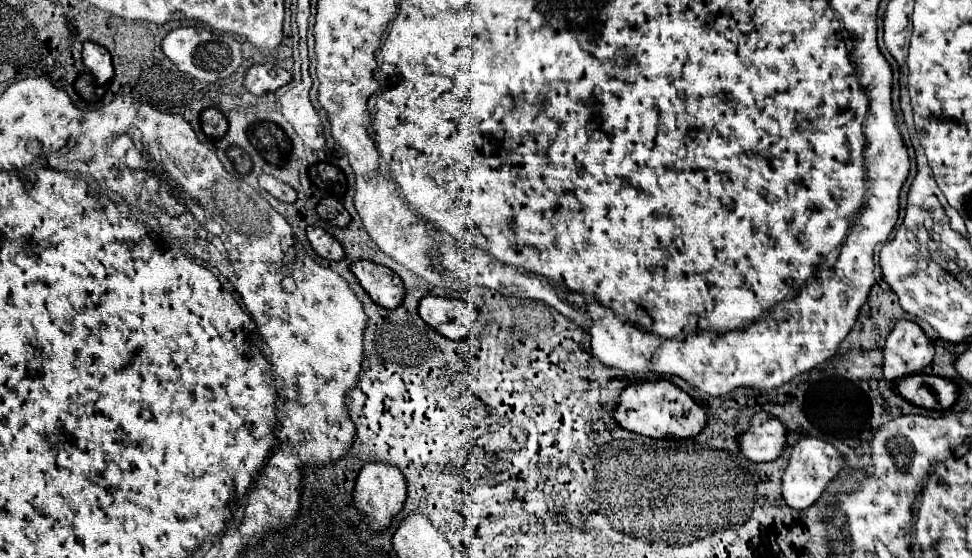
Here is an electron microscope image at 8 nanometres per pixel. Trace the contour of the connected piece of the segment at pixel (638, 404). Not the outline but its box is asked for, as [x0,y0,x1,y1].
[614,378,706,438]

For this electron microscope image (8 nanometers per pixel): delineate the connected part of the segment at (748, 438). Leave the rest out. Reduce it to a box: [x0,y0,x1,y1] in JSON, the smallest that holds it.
[738,412,786,462]

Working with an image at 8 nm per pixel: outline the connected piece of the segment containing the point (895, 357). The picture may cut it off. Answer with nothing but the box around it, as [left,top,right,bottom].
[882,320,934,382]

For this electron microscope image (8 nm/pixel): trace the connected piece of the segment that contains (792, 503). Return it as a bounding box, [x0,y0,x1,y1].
[782,436,844,510]

